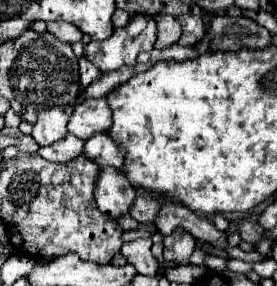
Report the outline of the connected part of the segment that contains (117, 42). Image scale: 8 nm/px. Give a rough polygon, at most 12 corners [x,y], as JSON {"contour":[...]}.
{"contour":[[155,21],[137,37],[115,29],[103,43],[87,43],[83,55],[101,73],[135,65],[151,51]]}

